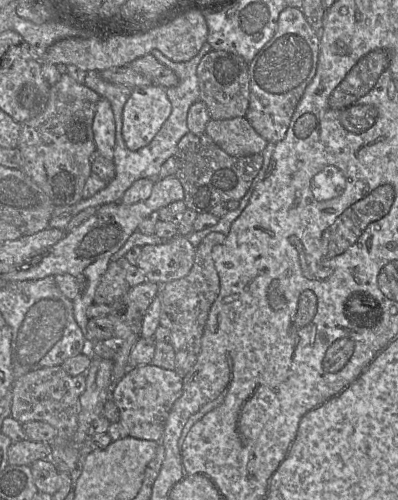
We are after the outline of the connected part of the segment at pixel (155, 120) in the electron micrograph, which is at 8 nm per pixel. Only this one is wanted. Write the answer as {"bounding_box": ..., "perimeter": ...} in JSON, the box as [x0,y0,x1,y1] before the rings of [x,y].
{"bounding_box":[122,84,171,151],"perimeter":[[[157,84],[134,88],[122,116],[122,136],[126,146],[132,151],[147,146],[171,112],[166,88]]]}

